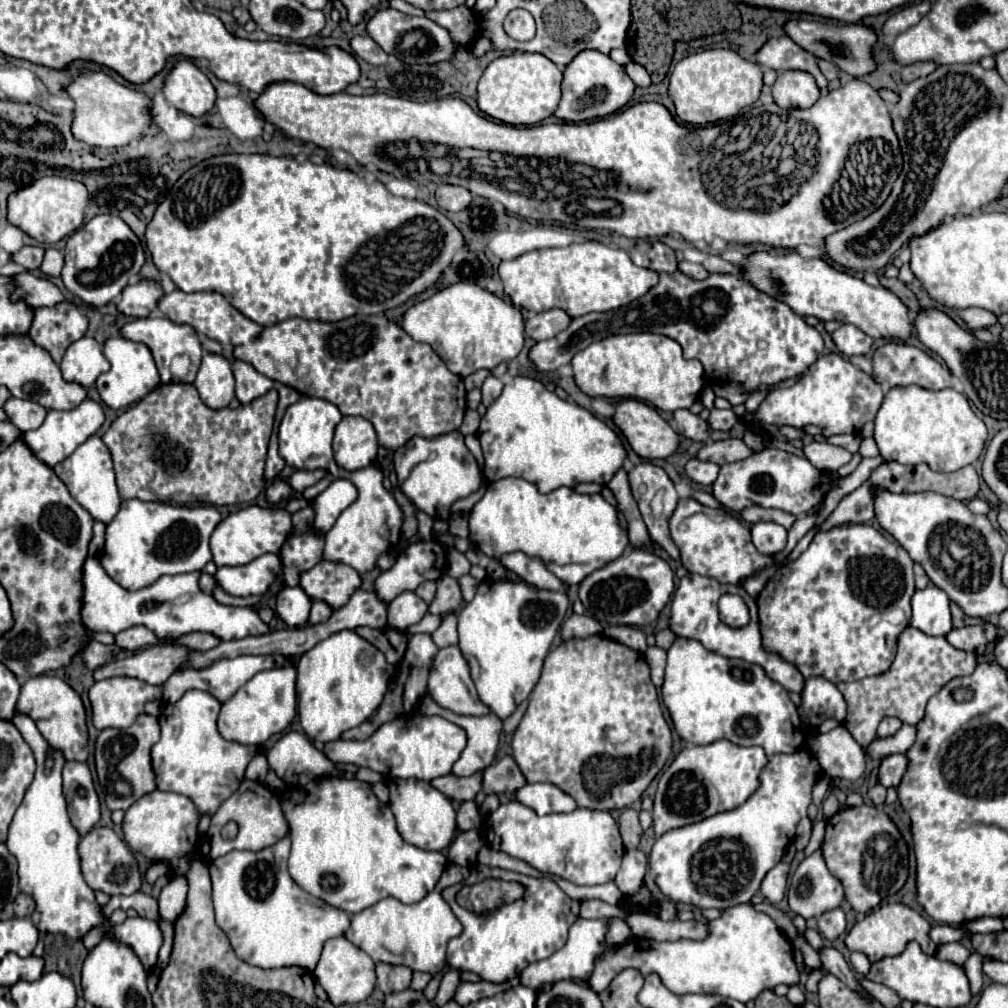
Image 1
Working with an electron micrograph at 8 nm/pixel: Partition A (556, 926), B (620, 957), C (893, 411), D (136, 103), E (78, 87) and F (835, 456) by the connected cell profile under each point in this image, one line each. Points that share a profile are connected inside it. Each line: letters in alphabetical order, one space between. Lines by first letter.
A
B
C
D E
F

